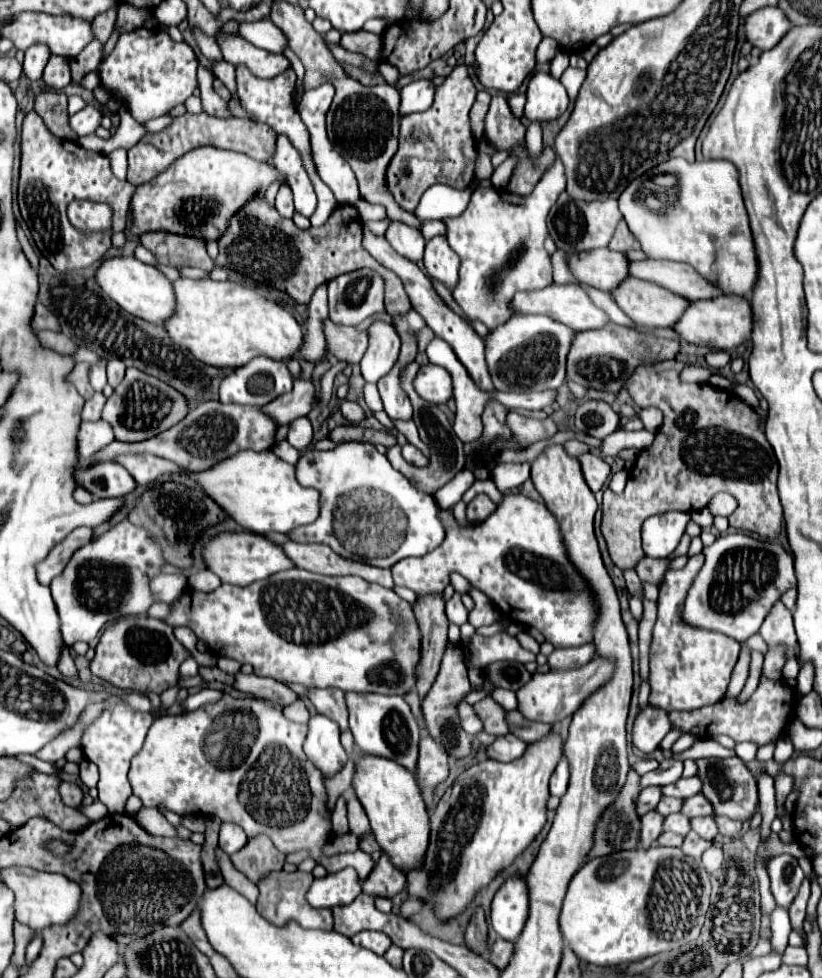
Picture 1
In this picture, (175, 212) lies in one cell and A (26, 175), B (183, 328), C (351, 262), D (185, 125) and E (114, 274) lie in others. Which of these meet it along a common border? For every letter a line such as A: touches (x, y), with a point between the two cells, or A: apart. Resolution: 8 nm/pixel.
A: touches (132, 197)
B: apart
C: touches (237, 213)
D: touches (201, 146)
E: apart

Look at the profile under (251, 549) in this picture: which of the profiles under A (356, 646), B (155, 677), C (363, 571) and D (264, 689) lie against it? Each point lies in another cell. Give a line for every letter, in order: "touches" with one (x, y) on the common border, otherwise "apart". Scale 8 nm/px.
A: touches (259, 580)
B: apart
C: touches (287, 556)
D: apart

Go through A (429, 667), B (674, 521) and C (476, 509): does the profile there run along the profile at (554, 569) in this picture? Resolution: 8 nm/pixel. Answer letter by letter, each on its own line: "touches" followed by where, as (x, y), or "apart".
A: touches (429, 594)
B: apart
C: touches (484, 519)

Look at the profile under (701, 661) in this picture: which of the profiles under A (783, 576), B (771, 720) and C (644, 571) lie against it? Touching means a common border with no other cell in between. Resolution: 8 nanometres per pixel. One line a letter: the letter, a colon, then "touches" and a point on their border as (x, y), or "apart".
A: touches (699, 626)
B: touches (696, 708)
C: touches (662, 577)

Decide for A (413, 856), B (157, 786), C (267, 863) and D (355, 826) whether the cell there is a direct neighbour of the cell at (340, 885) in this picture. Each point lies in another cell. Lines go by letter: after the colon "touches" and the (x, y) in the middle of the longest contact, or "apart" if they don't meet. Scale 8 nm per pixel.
A: apart
B: touches (345, 868)
C: apart
D: apart

